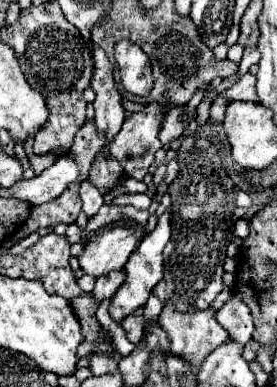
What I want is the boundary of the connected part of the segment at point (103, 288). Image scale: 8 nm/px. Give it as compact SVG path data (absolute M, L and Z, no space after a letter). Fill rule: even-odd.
M116 270L116 272L108 272L106 276L96 278L96 286L92 290L92 294L96 296L96 300L104 300L104 298L112 298L114 292L120 288L120 284L124 282L126 272L124 270Z

